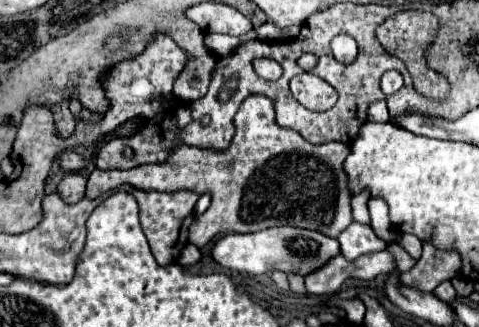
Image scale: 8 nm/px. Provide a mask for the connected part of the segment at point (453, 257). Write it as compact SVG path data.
M423 241L421 259L407 273L401 273L401 281L409 287L427 291L427 287L437 287L445 279L453 279L459 271L461 257L455 249L437 249Z

